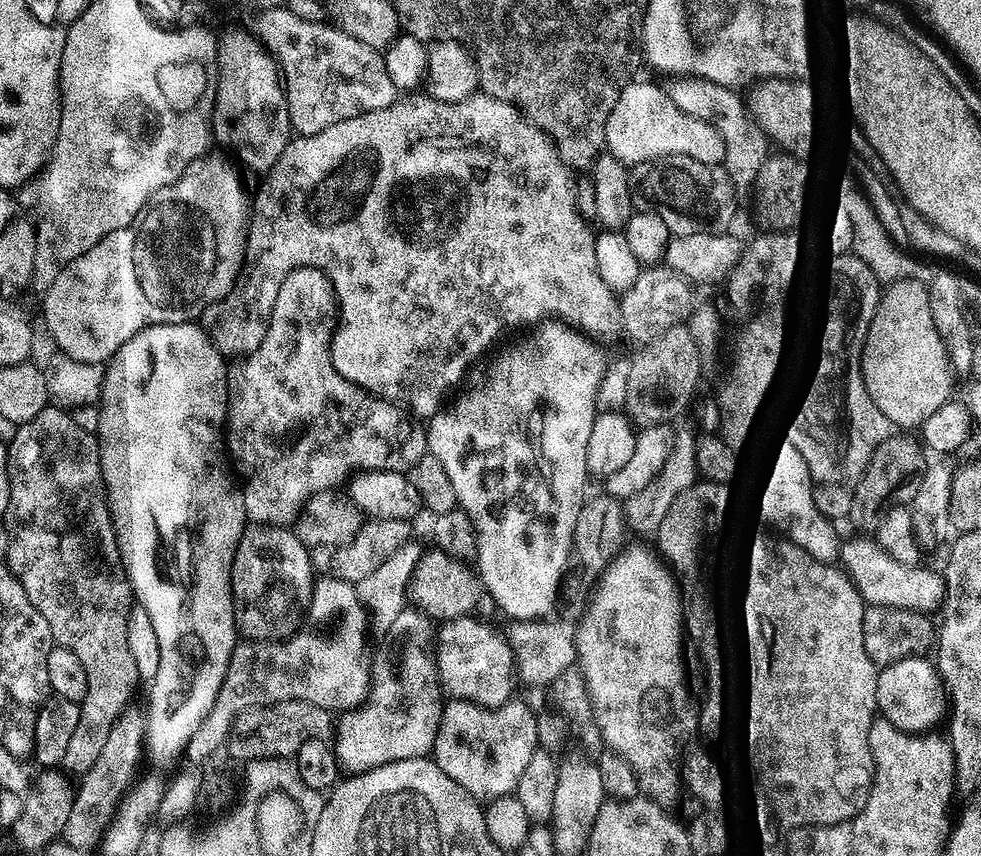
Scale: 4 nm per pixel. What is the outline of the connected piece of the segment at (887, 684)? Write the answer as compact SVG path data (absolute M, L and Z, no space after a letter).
M910 656L907 660L898 660L889 663L888 669L880 672L879 701L878 708L883 719L889 720L893 726L903 732L913 734L928 734L932 728L944 715L947 717L950 712L950 693L945 685L943 677L936 669L935 663L931 659Z

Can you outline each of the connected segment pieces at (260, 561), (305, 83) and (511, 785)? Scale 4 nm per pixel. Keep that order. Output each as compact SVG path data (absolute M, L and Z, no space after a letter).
M252 526L238 542L232 563L232 605L236 630L245 641L275 646L301 631L312 607L312 560L295 531L276 526Z
M286 6L266 8L259 15L254 32L260 43L272 53L282 73L284 96L288 100L288 120L299 135L318 134L326 126L334 126L334 122L342 122L370 110L382 110L382 106L390 106L397 100L398 89L390 82L383 55L377 49L350 38L340 28L302 20Z
M519 698L500 708L477 708L467 702L449 699L440 714L438 734L434 738L431 759L477 802L496 800L515 793L522 770L538 750L537 717Z

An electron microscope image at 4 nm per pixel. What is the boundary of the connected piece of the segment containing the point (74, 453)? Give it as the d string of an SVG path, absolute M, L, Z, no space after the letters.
M55 406L42 409L38 415L30 418L30 422L19 425L13 432L16 433L13 434L12 440L9 439L7 441L8 509L2 514L2 526L8 532L9 538L6 563L16 581L22 586L22 590L26 592L26 598L30 598L34 610L38 610L38 614L42 614L42 618L46 618L46 622L50 625L50 630L52 631L53 641L59 647L72 651L81 660L82 666L86 669L86 698L79 704L80 717L78 718L78 726L70 738L63 763L63 767L69 773L82 774L86 770L90 770L90 766L94 766L98 754L102 754L103 748L106 747L106 742L110 739L110 732L114 730L114 724L118 722L118 718L122 713L128 711L133 703L132 695L136 692L136 684L139 685L141 683L138 670L134 667L134 658L131 657L126 643L126 622L134 607L132 585L128 583L128 575L125 574L124 566L120 563L120 547L116 541L116 531L112 525L112 512L108 508L108 494L104 491L104 475L100 469L99 439L95 435L87 433L86 430L82 430L74 422L71 411Z

